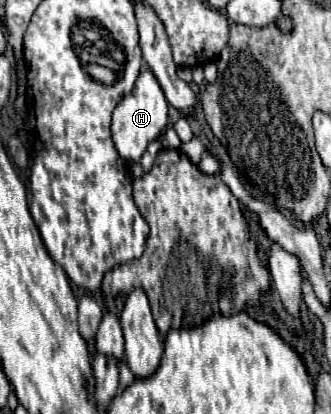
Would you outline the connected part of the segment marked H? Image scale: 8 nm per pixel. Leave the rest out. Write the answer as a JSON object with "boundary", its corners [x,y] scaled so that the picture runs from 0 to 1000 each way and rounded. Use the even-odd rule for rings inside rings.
{"boundary":[[[429,171],[423,186],[411,191],[411,205],[399,215],[393,229],[381,229],[344,263],[338,273],[338,345],[356,365],[356,374],[387,394],[417,394],[429,370],[441,365],[447,345],[477,336],[477,326],[495,316],[508,297],[508,244],[471,196],[471,186],[459,181],[459,171]]]}

